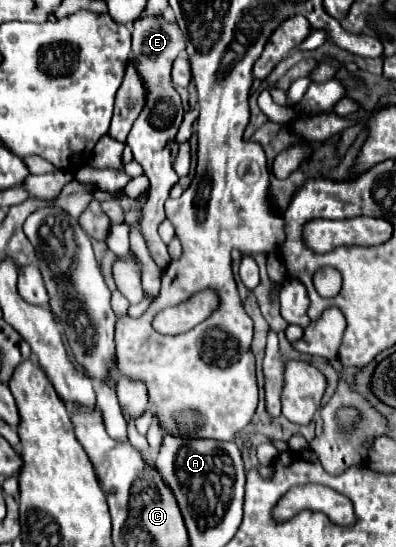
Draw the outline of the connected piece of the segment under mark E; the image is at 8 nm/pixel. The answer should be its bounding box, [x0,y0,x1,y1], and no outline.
[127,16,185,270]

